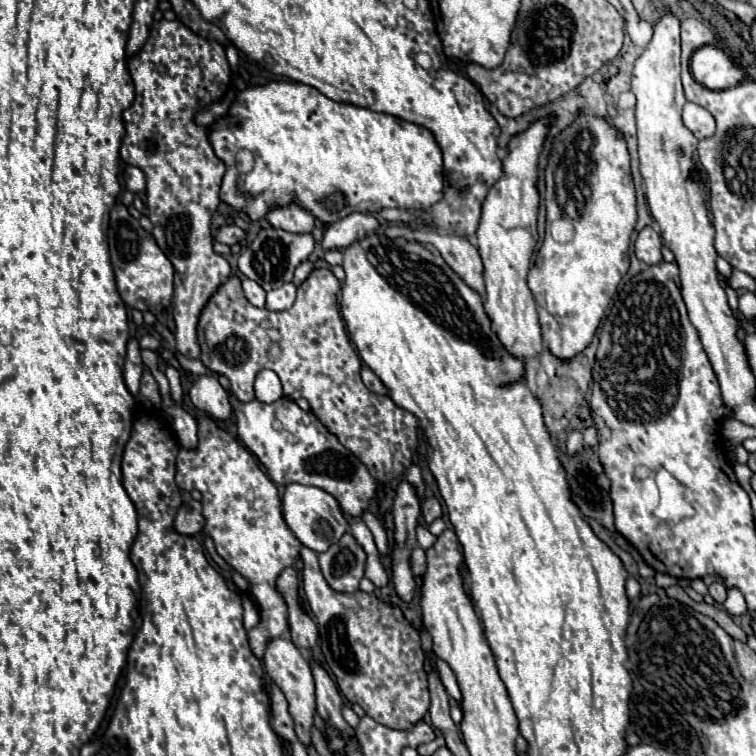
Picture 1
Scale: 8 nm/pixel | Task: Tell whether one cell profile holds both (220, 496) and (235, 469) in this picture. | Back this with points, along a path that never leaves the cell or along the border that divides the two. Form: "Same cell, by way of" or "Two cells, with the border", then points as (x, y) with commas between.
Same cell, by way of (225, 485), (228, 469)

